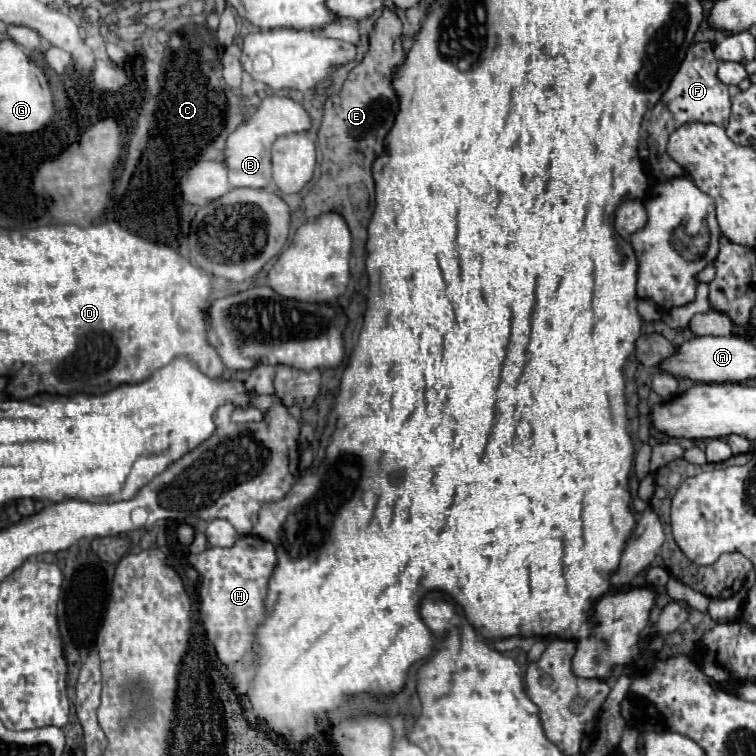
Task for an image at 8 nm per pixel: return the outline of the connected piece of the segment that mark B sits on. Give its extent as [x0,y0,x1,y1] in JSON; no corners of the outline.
[225,95,311,189]

